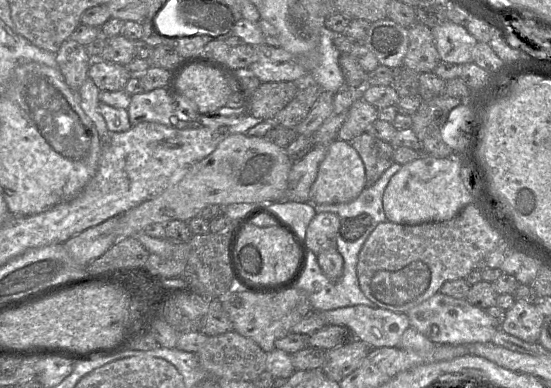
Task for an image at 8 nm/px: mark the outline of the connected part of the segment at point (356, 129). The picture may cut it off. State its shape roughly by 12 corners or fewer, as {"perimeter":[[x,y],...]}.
{"perimeter":[[360,98],[337,138],[350,142],[366,132],[378,109]]}

